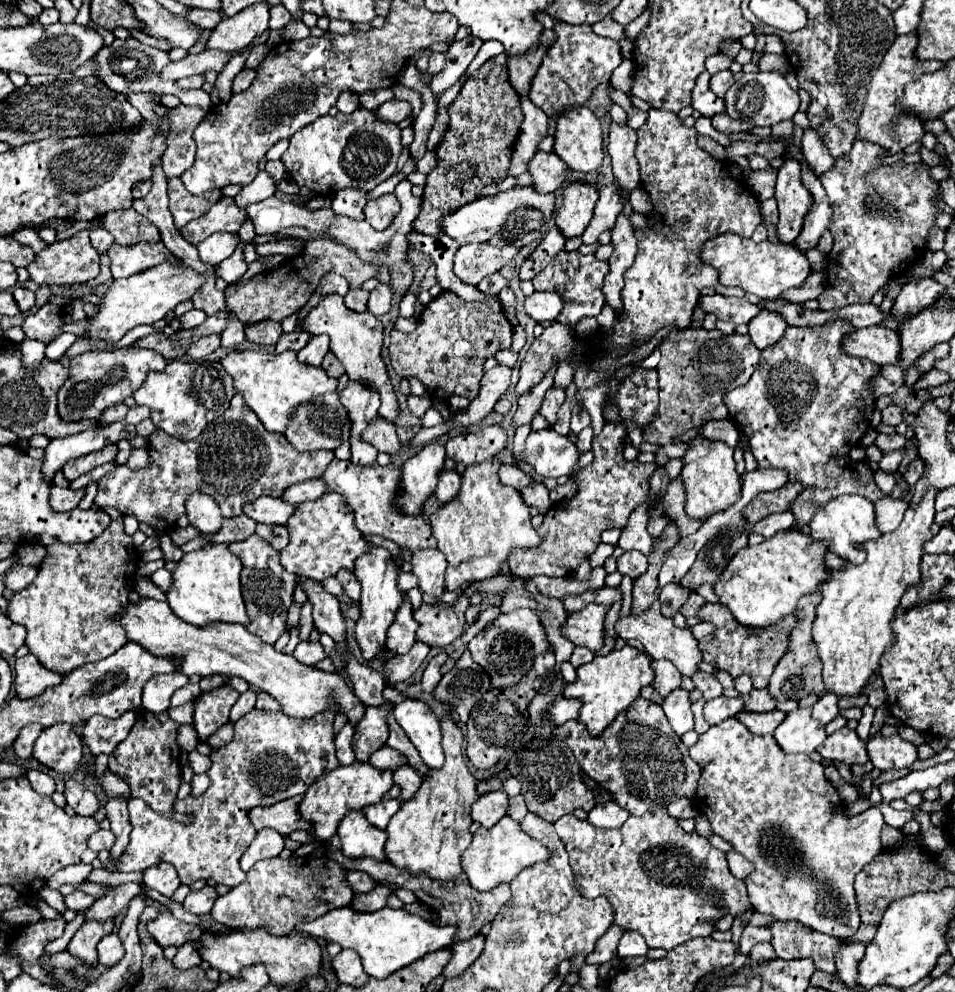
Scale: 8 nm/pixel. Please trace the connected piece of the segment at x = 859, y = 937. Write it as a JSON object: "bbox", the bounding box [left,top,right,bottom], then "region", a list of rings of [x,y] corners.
{"bbox":[853,924,877,944],"region":[[[861,924],[861,928],[859,928],[859,930],[857,930],[857,934],[853,936],[853,940],[857,940],[857,942],[863,942],[863,944],[869,944],[869,942],[873,940],[875,932],[877,932],[877,926]]]}

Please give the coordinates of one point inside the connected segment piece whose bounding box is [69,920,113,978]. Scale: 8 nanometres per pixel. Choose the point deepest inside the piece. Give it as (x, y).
(83, 944)

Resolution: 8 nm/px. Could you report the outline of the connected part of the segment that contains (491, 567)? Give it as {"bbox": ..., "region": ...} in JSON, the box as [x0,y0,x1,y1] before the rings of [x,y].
{"bbox":[431,458,541,590],"region":[[[489,458],[481,464],[467,466],[461,474],[461,488],[459,488],[457,496],[453,500],[449,500],[447,504],[441,504],[439,510],[435,514],[431,514],[433,536],[439,542],[437,548],[447,556],[447,562],[449,562],[447,574],[445,574],[445,588],[447,590],[457,590],[461,584],[465,584],[469,580],[479,582],[479,580],[485,580],[485,578],[499,576],[501,574],[499,566],[501,566],[501,562],[507,560],[513,546],[533,548],[541,542],[539,534],[531,526],[529,506],[523,502],[519,490],[503,486],[499,482],[499,476],[497,476],[499,466],[501,466],[501,462],[497,458]]]}

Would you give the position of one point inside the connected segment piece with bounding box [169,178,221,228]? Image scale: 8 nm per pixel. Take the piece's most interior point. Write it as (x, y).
(184, 206)

